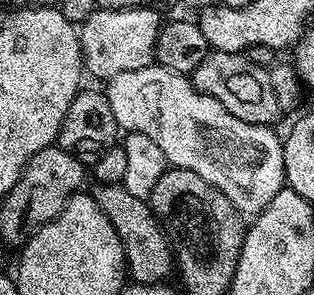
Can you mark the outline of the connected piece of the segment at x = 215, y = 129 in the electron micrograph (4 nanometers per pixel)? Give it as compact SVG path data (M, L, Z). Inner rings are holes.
M154 62L141 70L125 70L125 74L117 74L106 81L105 95L109 107L113 109L113 118L124 133L149 134L149 138L161 146L161 154L165 154L170 167L201 174L201 178L217 186L217 190L221 190L221 194L225 194L225 198L229 198L229 202L233 202L241 214L251 218L258 216L285 186L285 158L280 133L278 136L274 127L265 124L241 122L241 118L233 118L233 114L221 106L221 102L209 98L204 92L198 92L190 79L180 72L162 68Z

